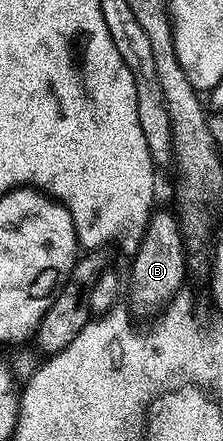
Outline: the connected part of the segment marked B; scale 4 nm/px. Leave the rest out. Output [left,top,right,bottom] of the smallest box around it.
[131,211,187,317]

